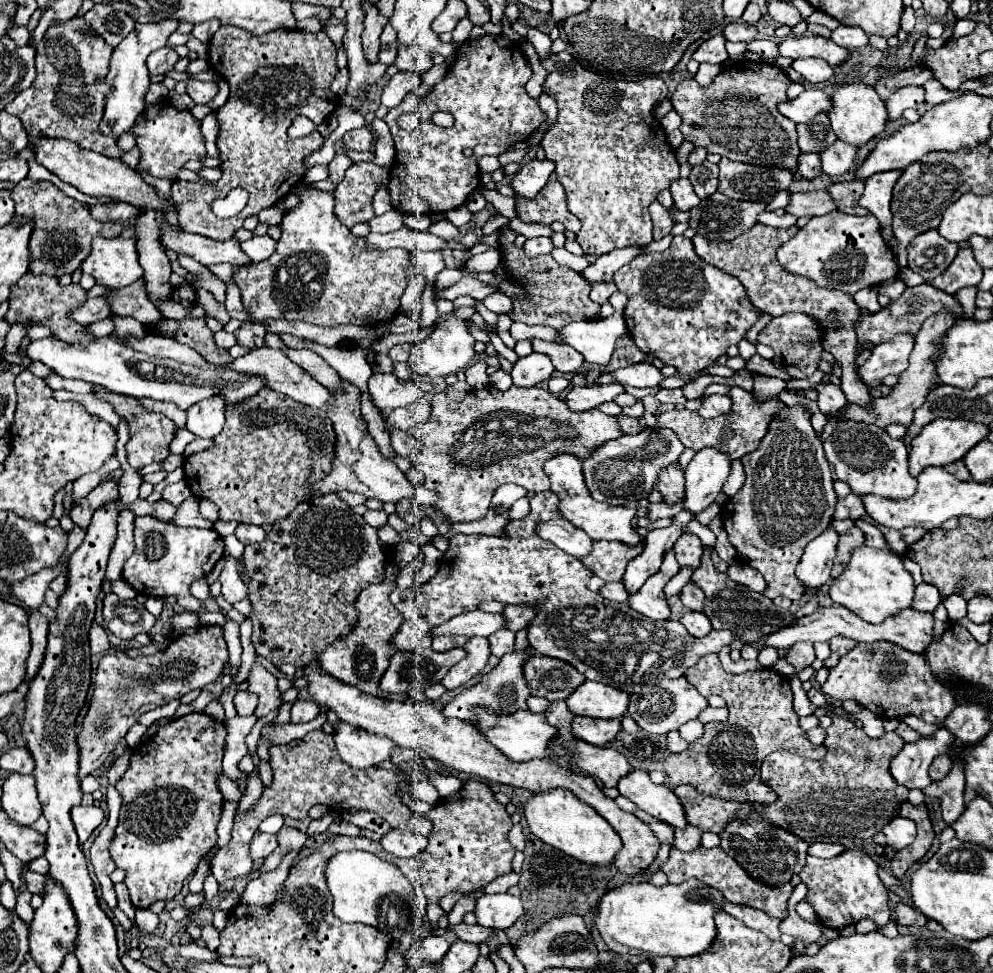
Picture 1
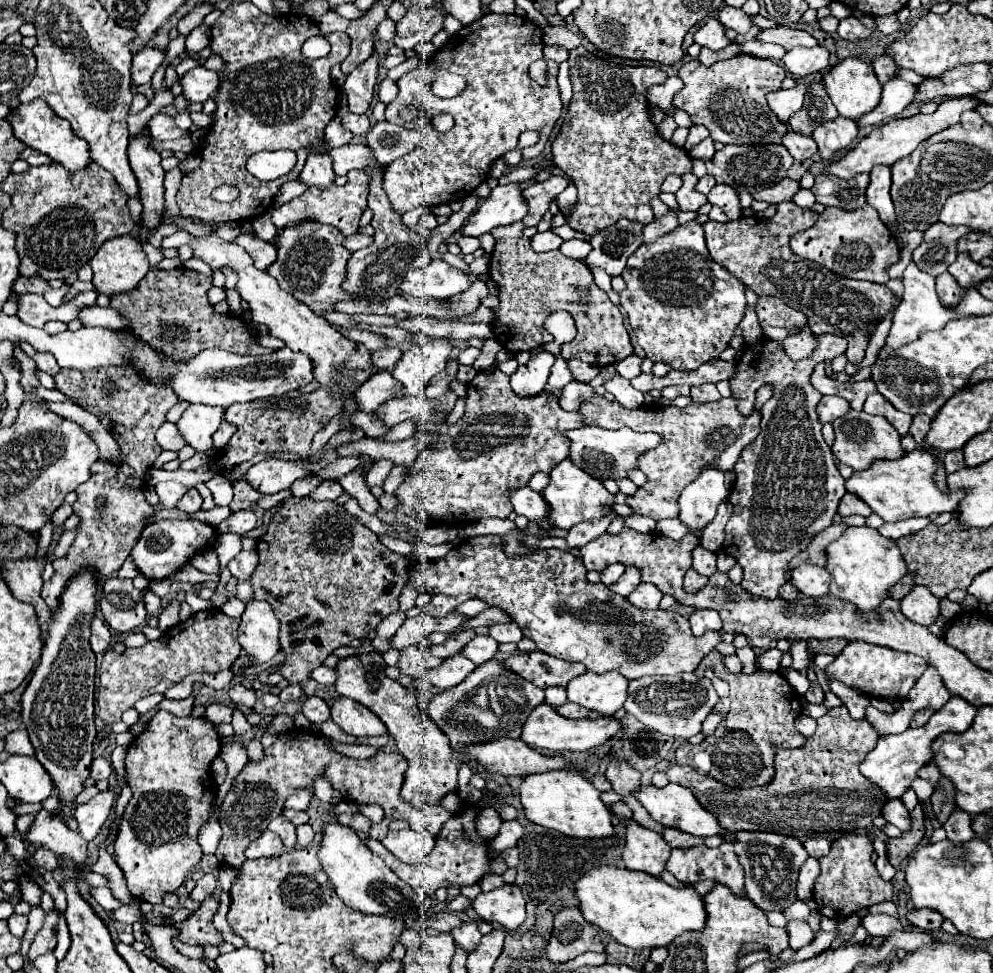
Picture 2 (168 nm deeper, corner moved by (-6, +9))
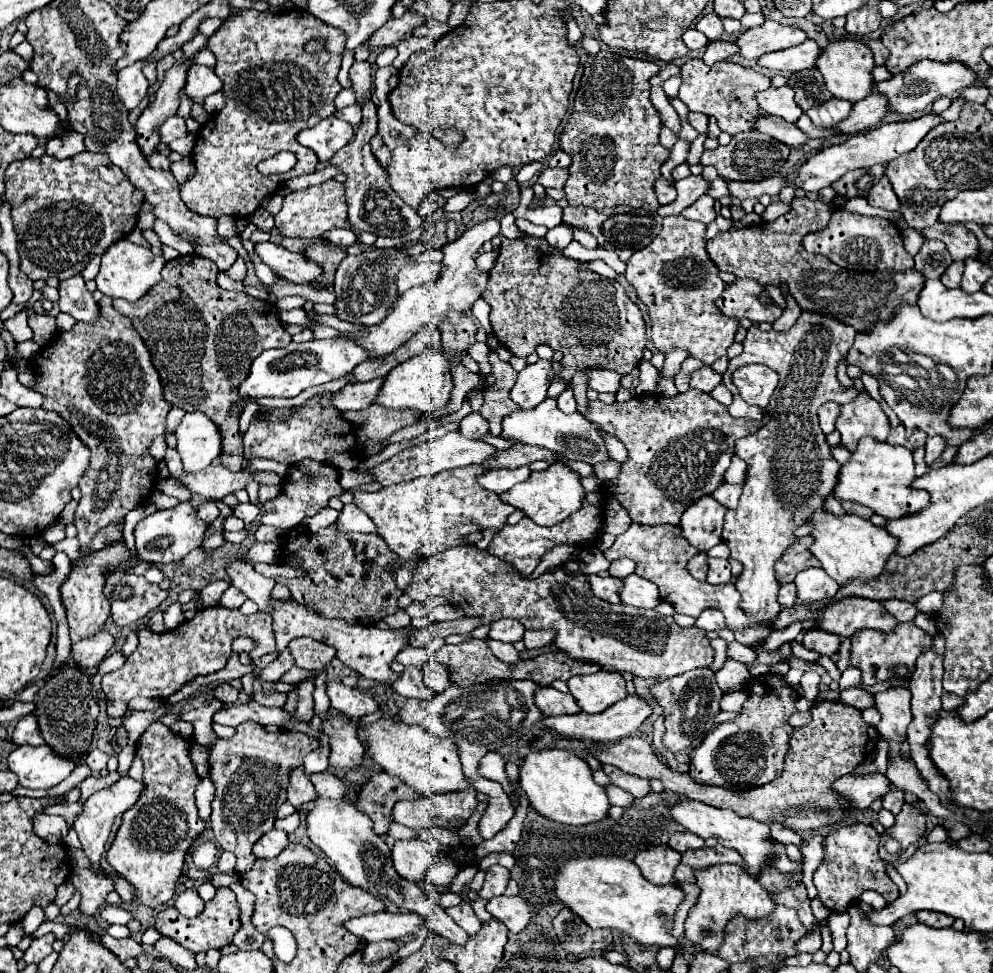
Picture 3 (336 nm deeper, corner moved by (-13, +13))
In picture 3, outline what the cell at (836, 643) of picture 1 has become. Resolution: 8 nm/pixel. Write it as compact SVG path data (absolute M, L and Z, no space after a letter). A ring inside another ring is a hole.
M810 629L810 631L806 631L802 643L810 651L816 651L816 653L822 653L822 655L832 655L840 649L842 639L838 635L832 635L832 633L820 631L820 629Z

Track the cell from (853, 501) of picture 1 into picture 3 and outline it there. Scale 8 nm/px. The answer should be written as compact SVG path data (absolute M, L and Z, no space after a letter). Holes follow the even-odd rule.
M840 501L840 503L846 509L846 513L850 513L850 515L858 515L862 519L870 519L874 515L874 511L866 505L860 505L860 503L854 503L854 501Z

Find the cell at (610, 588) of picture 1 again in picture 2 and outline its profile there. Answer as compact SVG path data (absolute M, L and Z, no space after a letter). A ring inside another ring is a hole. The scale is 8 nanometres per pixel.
M613 563L613 565L609 565L607 569L603 569L603 571L601 571L601 581L603 581L605 585L617 583L617 581L619 581L619 577L623 575L623 571L625 571L625 567L623 567L623 565Z

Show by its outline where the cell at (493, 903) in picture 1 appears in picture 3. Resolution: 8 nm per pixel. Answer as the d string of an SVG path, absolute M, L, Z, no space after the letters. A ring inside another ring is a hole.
M508 895L492 897L492 899L488 899L486 909L492 913L492 917L502 921L512 933L522 931L532 919L530 907L520 895L516 895L516 897L508 897Z

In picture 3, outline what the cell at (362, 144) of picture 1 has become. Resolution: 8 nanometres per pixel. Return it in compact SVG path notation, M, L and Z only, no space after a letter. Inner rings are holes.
M350 105L350 107L344 107L342 111L336 111L336 117L348 121L356 129L362 123L362 109L360 105Z

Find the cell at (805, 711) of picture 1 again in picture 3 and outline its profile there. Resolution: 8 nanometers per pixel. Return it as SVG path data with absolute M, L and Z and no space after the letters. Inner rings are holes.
M732 641L728 645L728 657L734 657L734 659L746 663L746 665L752 665L758 659L758 653L752 647L746 647L746 645L738 643L738 641Z

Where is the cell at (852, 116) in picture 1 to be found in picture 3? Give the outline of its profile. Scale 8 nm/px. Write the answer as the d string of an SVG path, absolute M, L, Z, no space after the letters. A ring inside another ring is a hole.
M856 39L832 41L826 49L822 49L822 57L818 57L816 67L824 77L826 89L838 99L846 99L850 103L858 103L858 101L866 99L874 89L874 77L872 77L874 57L872 57L870 49L864 43L856 41Z

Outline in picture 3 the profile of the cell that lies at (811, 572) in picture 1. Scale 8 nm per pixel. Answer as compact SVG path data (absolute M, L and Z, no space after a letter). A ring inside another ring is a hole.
M810 567L800 571L794 583L798 587L798 599L806 605L834 597L836 591L840 589L838 583L832 577L828 577L828 573L822 567Z

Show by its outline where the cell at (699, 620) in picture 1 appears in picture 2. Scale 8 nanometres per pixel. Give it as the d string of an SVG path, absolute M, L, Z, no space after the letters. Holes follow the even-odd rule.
M709 609L693 611L689 617L689 623L691 623L691 629L695 635L705 635L707 631L719 631L721 629L719 613L709 611Z

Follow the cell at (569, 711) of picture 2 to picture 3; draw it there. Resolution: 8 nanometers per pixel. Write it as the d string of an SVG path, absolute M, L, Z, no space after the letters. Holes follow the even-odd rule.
M542 687L536 693L536 705L538 705L538 709L542 709L544 715L560 715L560 713L574 715L574 713L582 711L582 709L578 709L578 705L576 705L574 697L570 697L570 693L560 693L552 687Z

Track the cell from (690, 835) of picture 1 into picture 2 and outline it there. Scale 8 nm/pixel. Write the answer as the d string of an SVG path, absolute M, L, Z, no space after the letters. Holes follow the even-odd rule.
M665 829L663 831L663 839L669 843L671 849L687 849L687 847L695 847L695 845L703 845L701 837L683 833L679 829Z

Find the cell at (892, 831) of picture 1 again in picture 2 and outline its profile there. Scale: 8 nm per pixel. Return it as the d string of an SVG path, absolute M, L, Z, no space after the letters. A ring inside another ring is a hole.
M891 799L887 801L887 805L883 805L883 817L887 823L899 827L901 831L909 831L911 829L911 819L909 819L909 811L905 809L901 799Z

